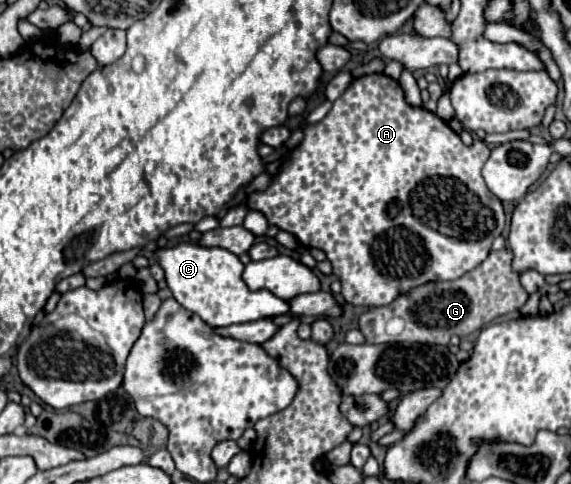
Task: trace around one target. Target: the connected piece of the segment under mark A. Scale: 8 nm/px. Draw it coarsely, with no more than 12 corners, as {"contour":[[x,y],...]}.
{"contour":[[352,79],[246,207],[352,305],[478,267],[504,229],[470,147]]}

